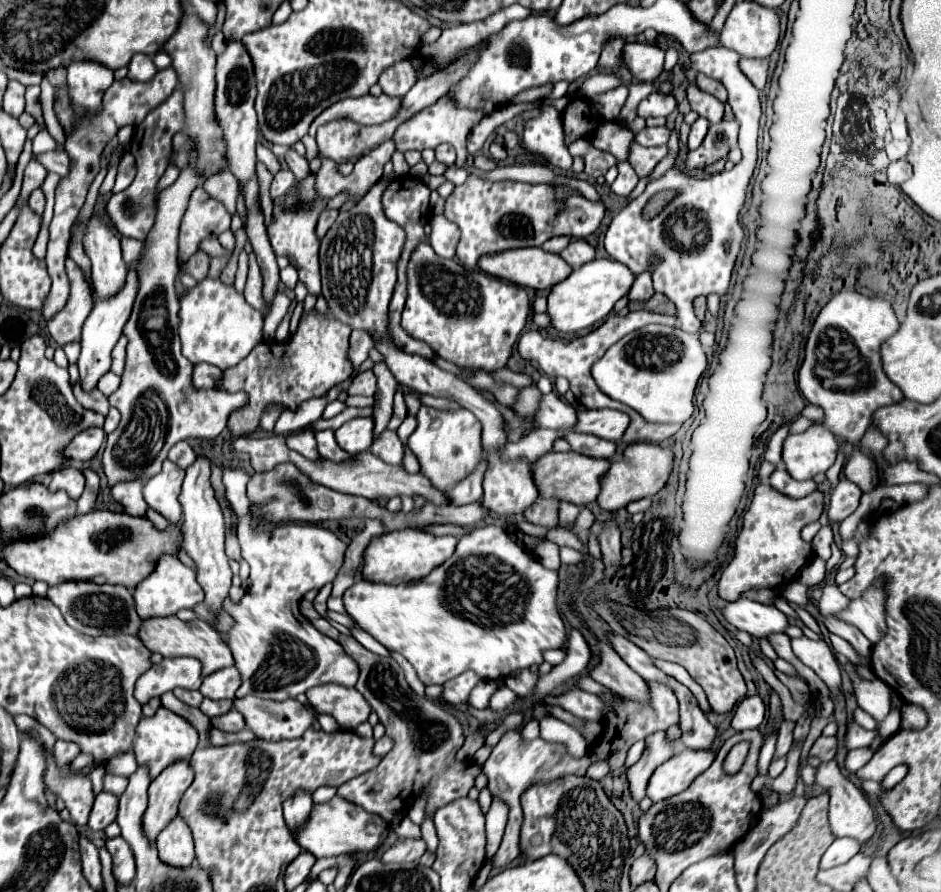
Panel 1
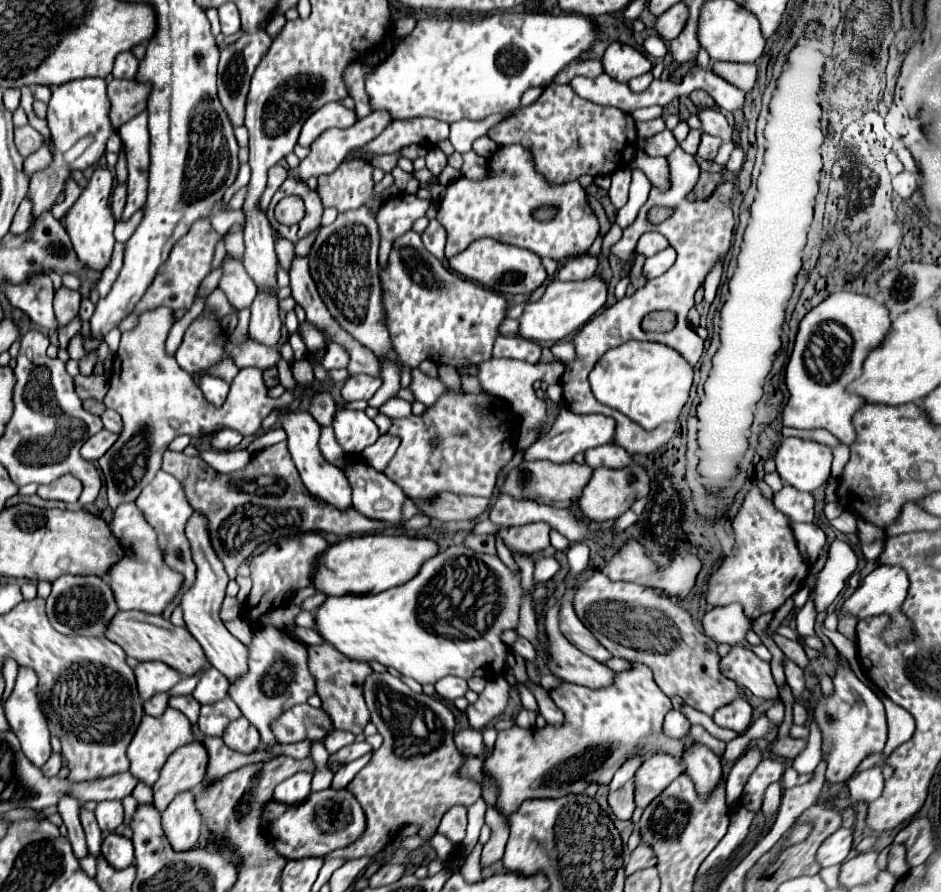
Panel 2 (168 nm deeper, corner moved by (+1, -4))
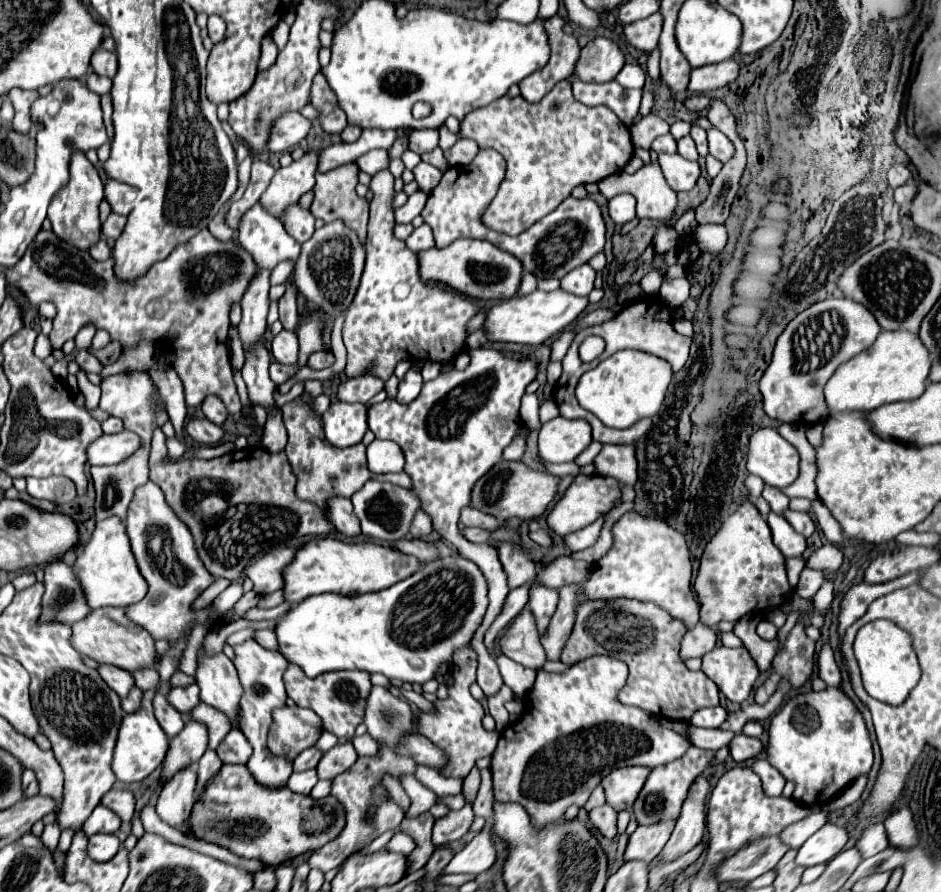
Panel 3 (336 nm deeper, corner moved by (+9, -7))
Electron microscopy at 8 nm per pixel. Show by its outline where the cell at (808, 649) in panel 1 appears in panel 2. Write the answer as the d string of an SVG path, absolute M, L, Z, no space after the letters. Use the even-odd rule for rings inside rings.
M773 633L773 641L775 641L777 647L783 651L785 657L793 659L799 667L807 667L809 659L807 659L807 655L805 655L805 649L803 649L797 641L791 641L791 639L781 637L781 635L777 635L777 633Z

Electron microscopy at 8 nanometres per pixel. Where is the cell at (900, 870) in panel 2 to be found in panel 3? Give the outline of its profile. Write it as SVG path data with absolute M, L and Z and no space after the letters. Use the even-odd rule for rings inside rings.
M881 822L869 826L869 828L861 834L859 850L861 850L863 858L875 856L875 854L883 852L887 846L889 846L889 842L887 842L887 834L885 834L885 828L883 828Z

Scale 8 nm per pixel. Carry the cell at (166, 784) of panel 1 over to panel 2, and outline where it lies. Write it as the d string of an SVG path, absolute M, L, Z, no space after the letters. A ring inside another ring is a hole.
M197 739L189 745L183 745L181 749L175 749L175 753L161 769L161 777L153 785L155 809L165 811L165 807L173 801L177 793L195 789L205 779L207 759L207 749Z

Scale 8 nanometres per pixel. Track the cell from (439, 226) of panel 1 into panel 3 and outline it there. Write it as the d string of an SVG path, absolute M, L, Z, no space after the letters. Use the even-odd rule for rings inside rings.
M423 224L423 226L415 228L413 234L405 240L405 244L407 244L409 250L413 250L413 252L423 252L423 250L433 248L435 242L433 242L433 232L431 232L429 224Z

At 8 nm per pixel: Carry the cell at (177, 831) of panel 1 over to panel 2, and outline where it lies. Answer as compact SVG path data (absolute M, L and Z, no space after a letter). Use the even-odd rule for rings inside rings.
M193 791L179 793L161 815L163 815L163 829L173 849L187 851L197 845L203 821L201 813L197 813Z

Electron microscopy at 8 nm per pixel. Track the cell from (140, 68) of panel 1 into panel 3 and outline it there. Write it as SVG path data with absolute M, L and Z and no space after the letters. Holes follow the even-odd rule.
M97 50L93 54L93 60L91 60L91 68L101 74L101 76L107 76L107 78L113 78L117 74L117 56L113 52L107 52L107 50Z

